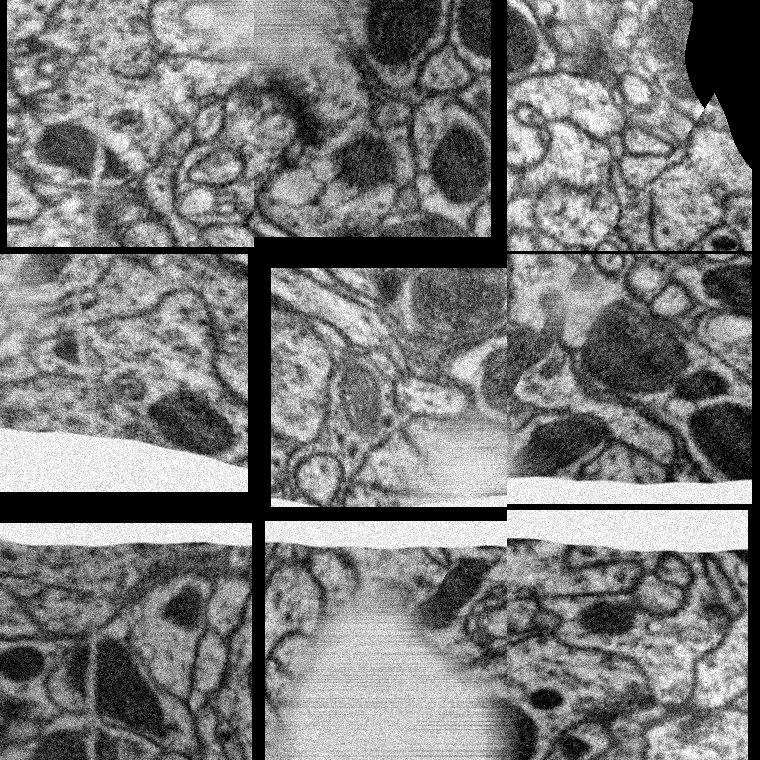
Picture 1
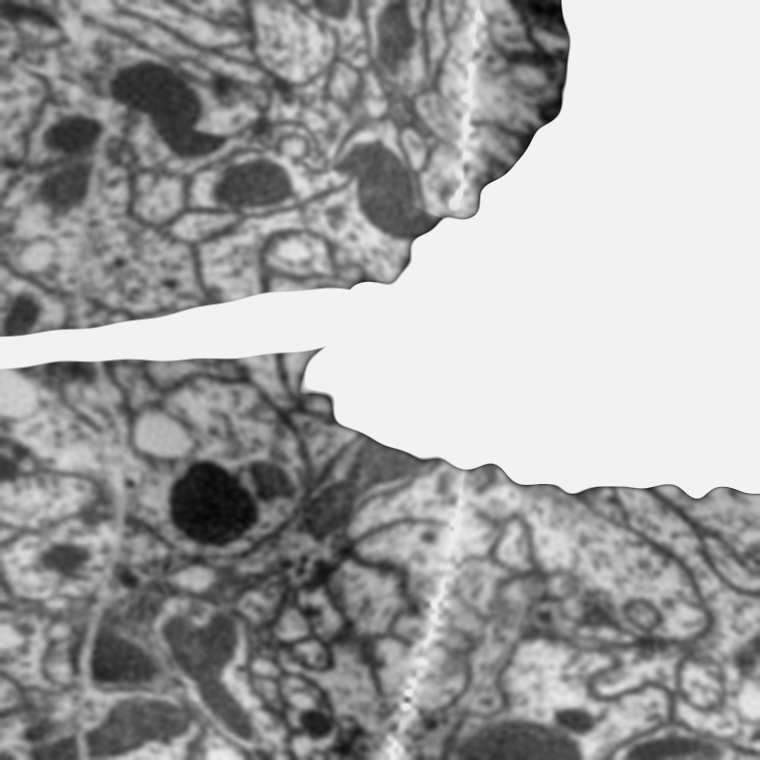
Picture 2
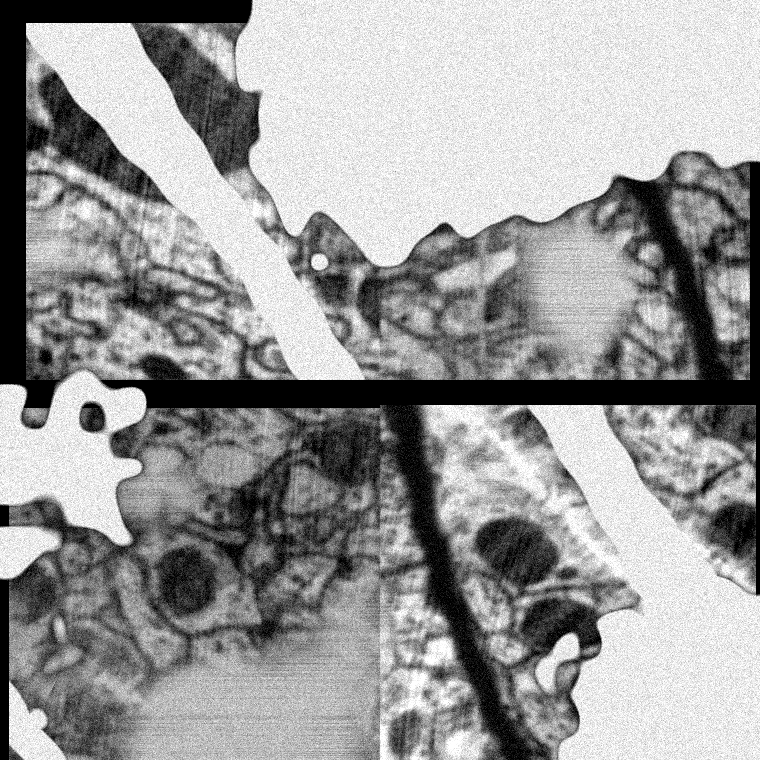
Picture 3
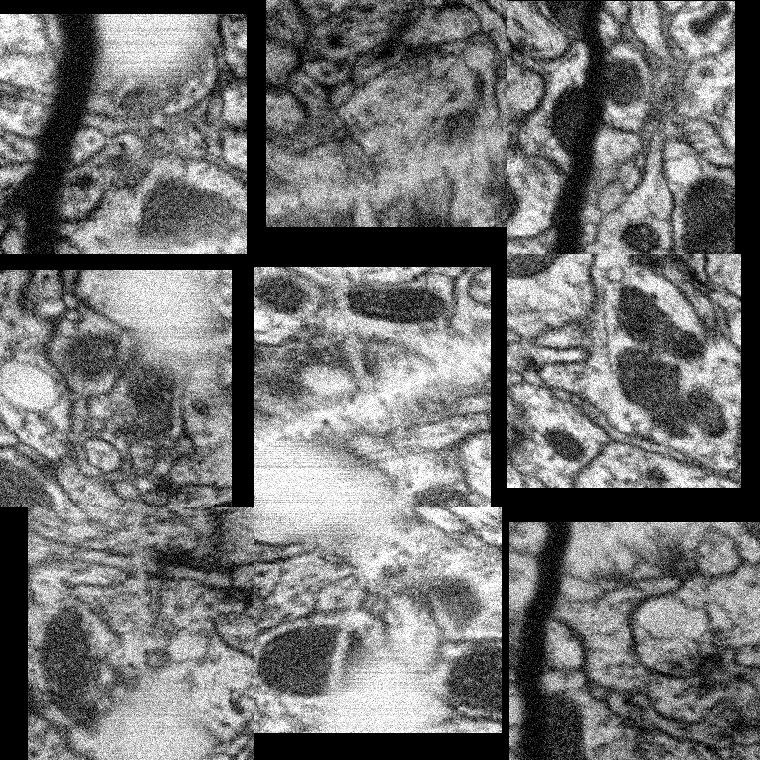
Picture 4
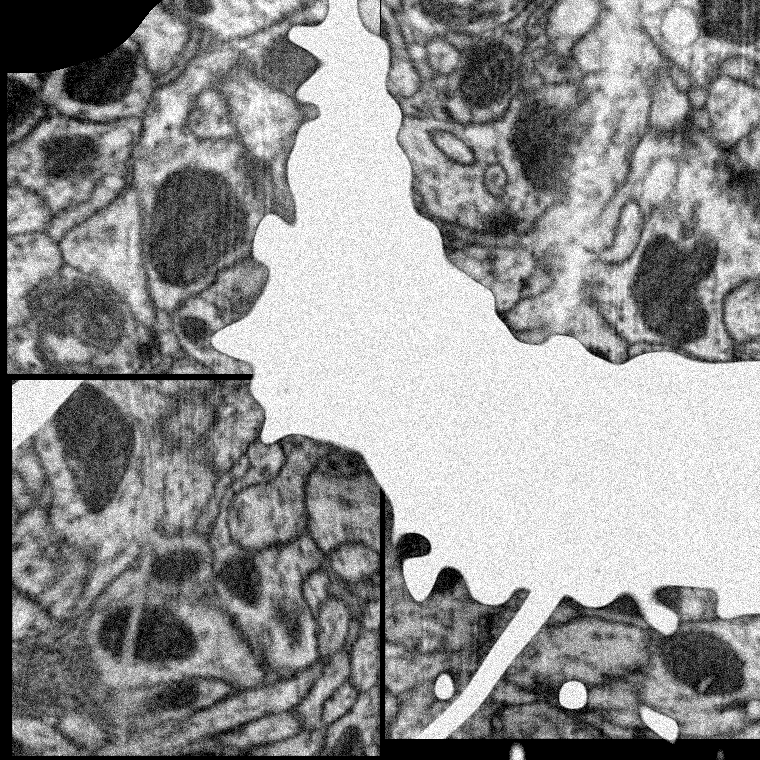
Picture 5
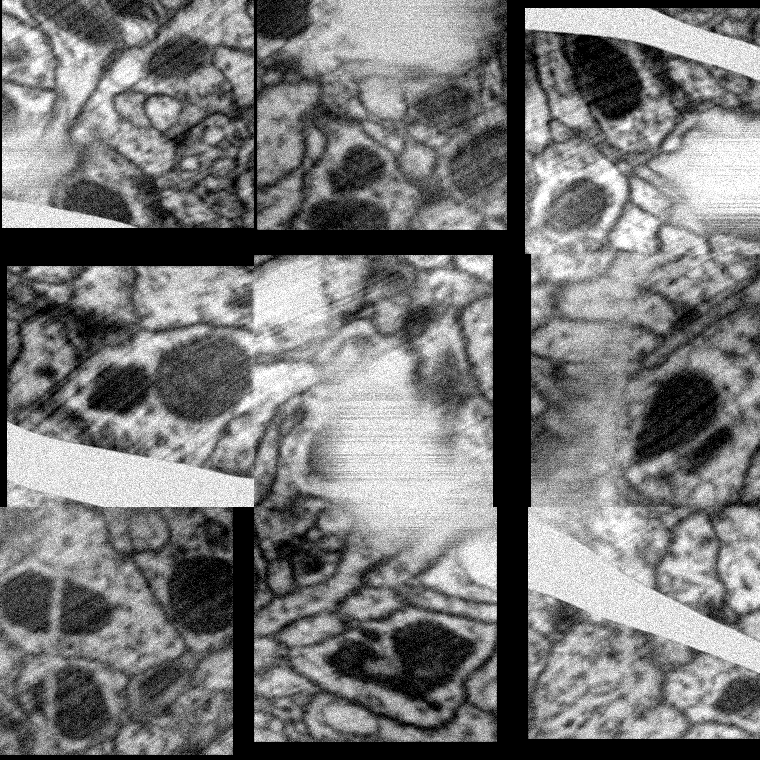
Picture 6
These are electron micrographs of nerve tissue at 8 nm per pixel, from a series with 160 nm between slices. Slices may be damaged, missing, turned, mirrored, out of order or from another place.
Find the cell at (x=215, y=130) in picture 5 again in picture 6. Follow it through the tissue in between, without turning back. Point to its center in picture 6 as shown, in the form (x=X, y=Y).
(x=132, y=106)

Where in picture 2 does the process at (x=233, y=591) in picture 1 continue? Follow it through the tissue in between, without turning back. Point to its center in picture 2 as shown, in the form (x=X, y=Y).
(x=292, y=626)

